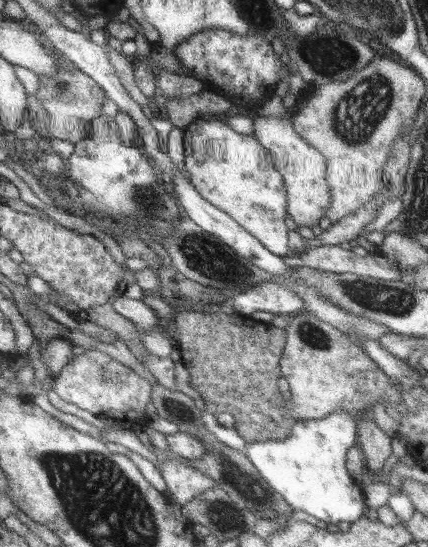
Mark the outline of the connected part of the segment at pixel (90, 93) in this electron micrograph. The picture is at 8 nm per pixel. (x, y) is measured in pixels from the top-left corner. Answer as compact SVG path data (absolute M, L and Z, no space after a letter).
M26 22L26 26L30 31L35 31L41 43L47 48L47 53L55 59L57 65L57 74L53 76L39 76L39 90L35 92L35 97L41 101L43 109L47 112L47 131L49 135L53 135L57 139L67 141L70 144L77 144L79 141L86 140L93 131L93 121L101 116L101 107L107 92L94 80L90 78L83 70L80 70L74 62L69 61L53 47L47 36L40 35L39 28L34 27L32 23Z

